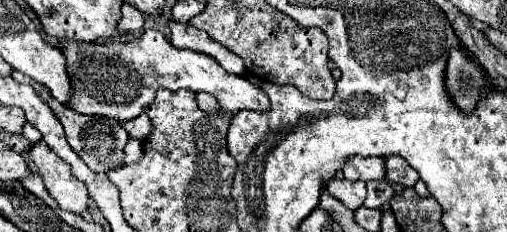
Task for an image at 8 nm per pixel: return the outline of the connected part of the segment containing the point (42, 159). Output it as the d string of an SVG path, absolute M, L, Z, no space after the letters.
M42 139L30 149L28 155L36 165L36 173L44 179L46 189L56 199L60 209L82 215L90 197L86 185L72 175L68 163L62 161Z

